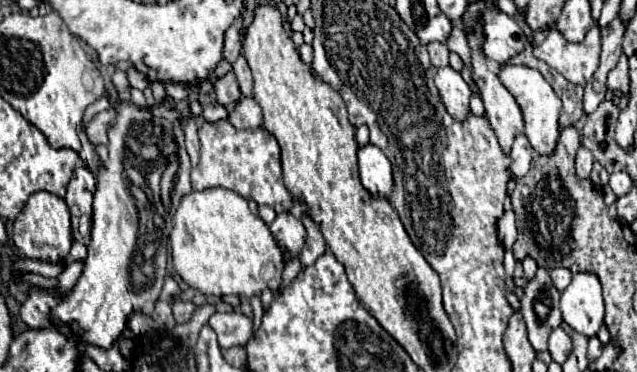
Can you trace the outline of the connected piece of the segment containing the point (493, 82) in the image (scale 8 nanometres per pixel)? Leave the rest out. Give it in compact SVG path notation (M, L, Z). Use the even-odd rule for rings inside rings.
M480 20L476 22L474 32L468 34L468 44L470 44L470 50L472 50L472 78L482 90L482 102L486 106L486 118L488 118L500 146L502 146L502 152L508 154L512 150L514 138L524 132L524 120L522 120L522 114L518 110L514 96L506 90L506 86L500 82L500 78L494 72L488 72L488 68L486 68L486 56L482 54L482 22Z

